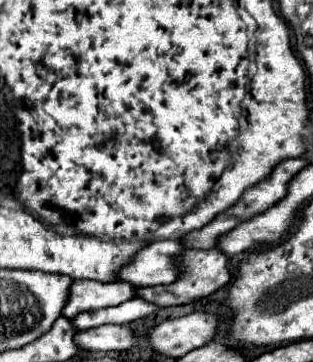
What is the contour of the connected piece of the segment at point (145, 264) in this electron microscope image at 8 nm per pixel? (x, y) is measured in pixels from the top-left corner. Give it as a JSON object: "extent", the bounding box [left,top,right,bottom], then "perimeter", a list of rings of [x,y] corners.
{"extent":[116,241,182,287],"perimeter":[[[152,241],[130,259],[128,265],[118,269],[116,279],[132,283],[134,287],[148,285],[168,285],[176,275],[172,275],[172,255],[182,251],[180,241]]]}

